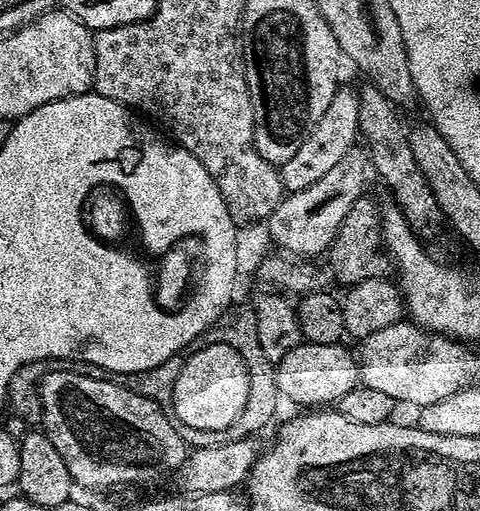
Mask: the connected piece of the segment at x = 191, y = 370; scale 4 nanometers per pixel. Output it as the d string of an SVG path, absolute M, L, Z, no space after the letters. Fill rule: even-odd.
M206 343L196 350L183 360L173 386L171 412L181 426L186 425L196 431L224 431L241 420L246 408L251 389L247 363L234 346L223 343Z

